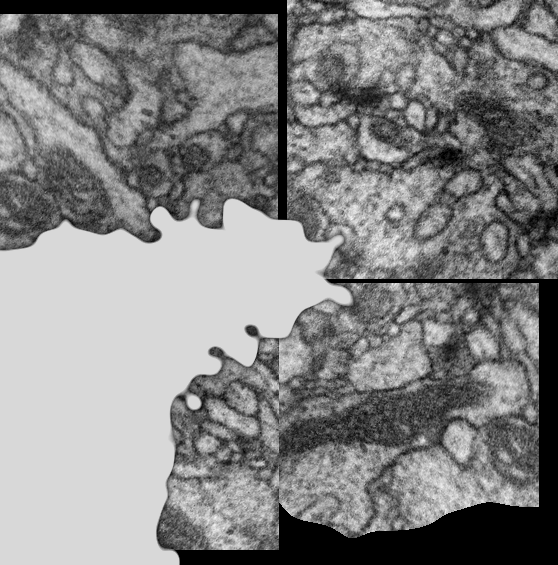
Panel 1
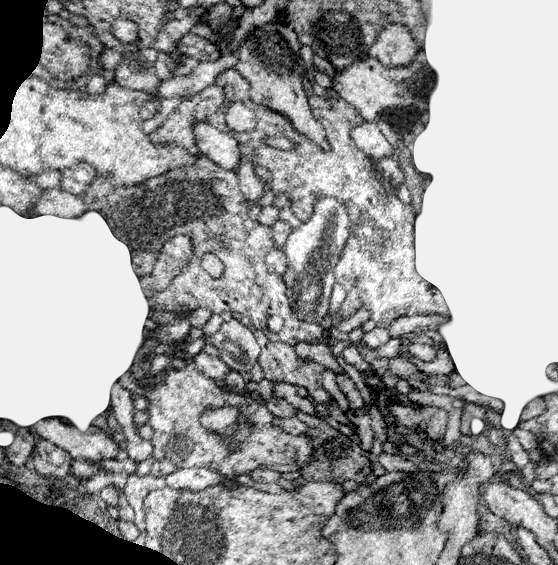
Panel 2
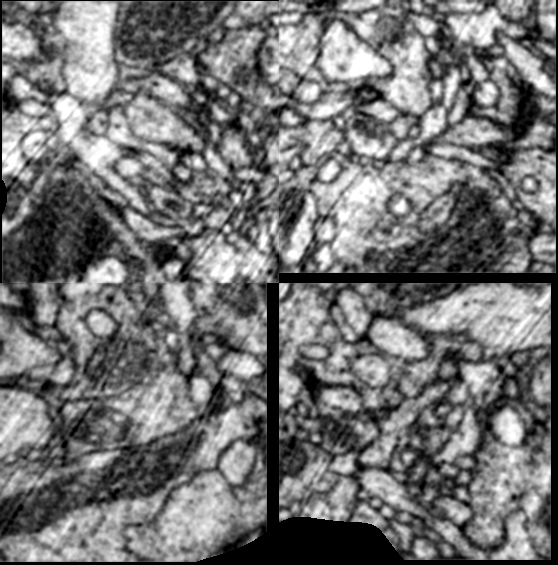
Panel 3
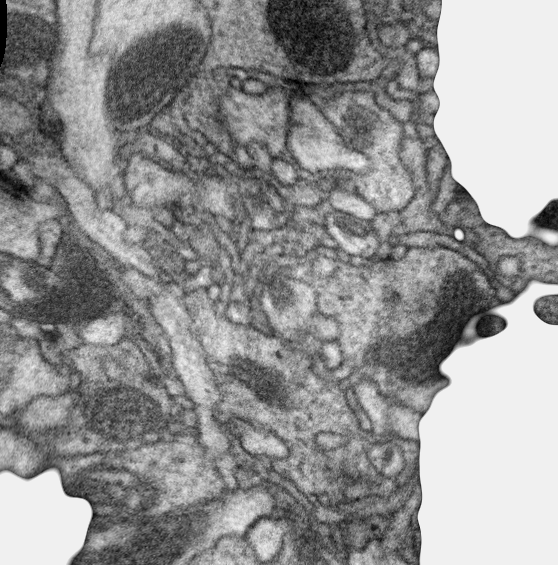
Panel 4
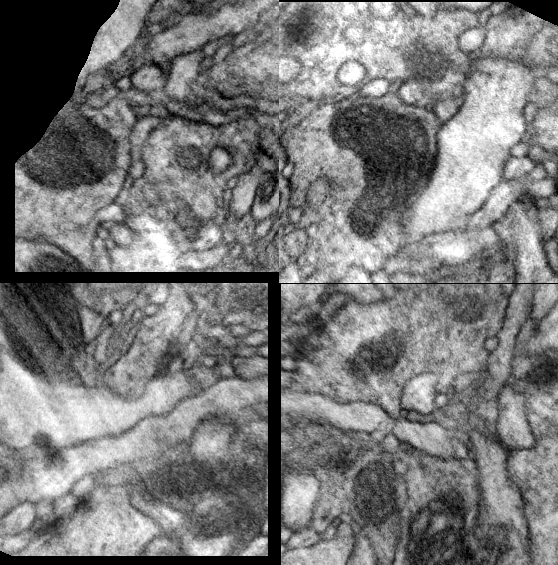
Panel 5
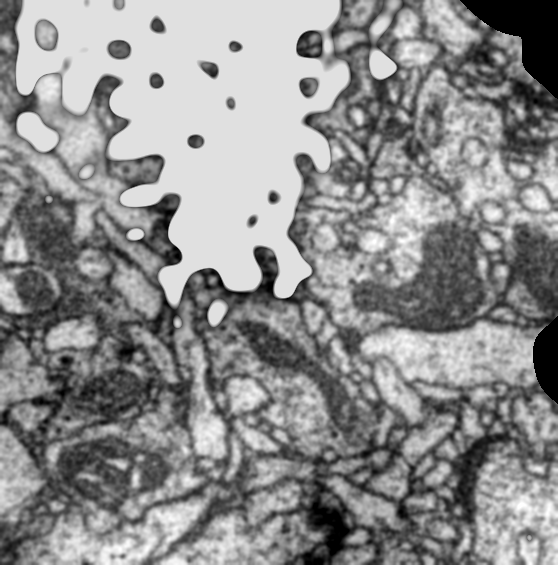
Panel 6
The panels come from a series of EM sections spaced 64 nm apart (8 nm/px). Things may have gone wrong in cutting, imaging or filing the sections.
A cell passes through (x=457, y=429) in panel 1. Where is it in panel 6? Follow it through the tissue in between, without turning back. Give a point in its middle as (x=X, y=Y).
(x=286, y=497)

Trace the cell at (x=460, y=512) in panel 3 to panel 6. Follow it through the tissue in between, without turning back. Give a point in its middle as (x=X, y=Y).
(x=440, y=530)

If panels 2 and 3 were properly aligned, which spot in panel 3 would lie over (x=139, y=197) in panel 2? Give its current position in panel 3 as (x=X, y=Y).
(x=475, y=267)

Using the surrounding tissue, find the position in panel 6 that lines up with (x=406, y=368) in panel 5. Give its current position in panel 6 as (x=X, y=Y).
(x=265, y=374)

